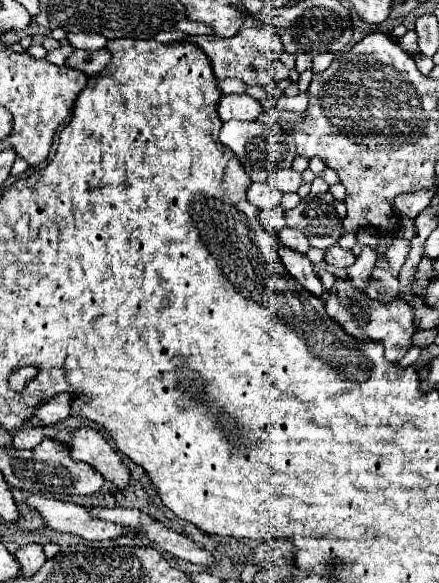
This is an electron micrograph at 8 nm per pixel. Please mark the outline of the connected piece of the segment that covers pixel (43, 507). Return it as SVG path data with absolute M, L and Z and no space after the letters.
M29 496L27 504L31 504L45 524L53 530L59 532L69 532L77 534L89 542L93 540L115 540L119 536L129 534L129 530L121 524L113 524L107 520L93 518L89 506L73 504L73 502L61 502L53 498L43 498L43 496Z

